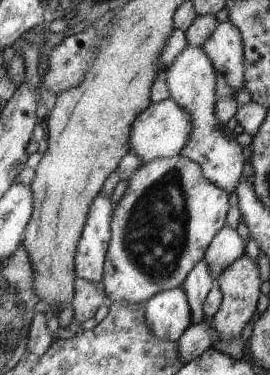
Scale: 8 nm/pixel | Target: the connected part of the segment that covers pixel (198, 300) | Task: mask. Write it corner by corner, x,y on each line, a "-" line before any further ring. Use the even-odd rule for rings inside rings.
202,260
190,272
189,277
186,278
183,287
189,298
192,309
192,322
194,324
202,324
209,321
204,312
204,303
215,284
216,281
214,276
212,276
212,272
210,272
210,266
208,266
208,262
205,260

